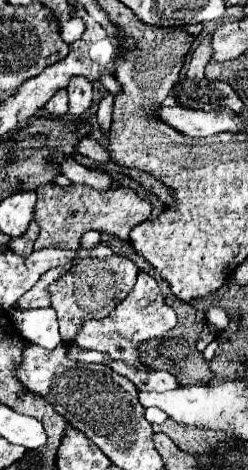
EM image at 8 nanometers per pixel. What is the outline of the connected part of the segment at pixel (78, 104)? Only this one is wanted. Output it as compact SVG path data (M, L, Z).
M77 76L71 78L67 84L67 92L69 92L69 114L83 114L93 100L93 86L89 80Z

